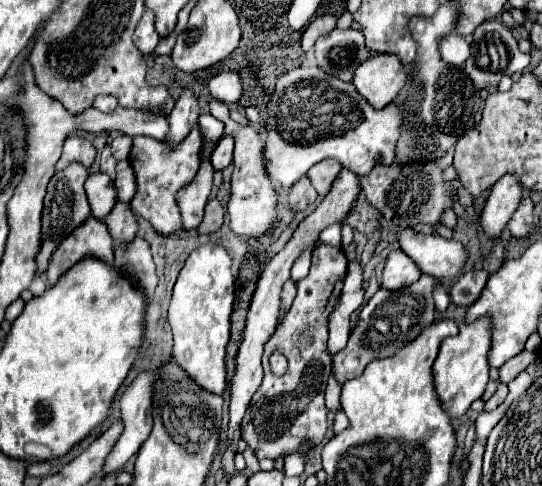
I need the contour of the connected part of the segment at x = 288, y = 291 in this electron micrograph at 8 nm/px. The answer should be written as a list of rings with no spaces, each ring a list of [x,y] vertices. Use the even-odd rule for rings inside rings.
[[[287,280],[287,282],[283,284],[283,290],[281,290],[281,312],[279,312],[279,322],[283,320],[283,316],[285,316],[287,310],[291,308],[291,302],[293,302],[293,298],[295,298],[295,292],[297,292],[295,282],[293,282],[293,280]]]

